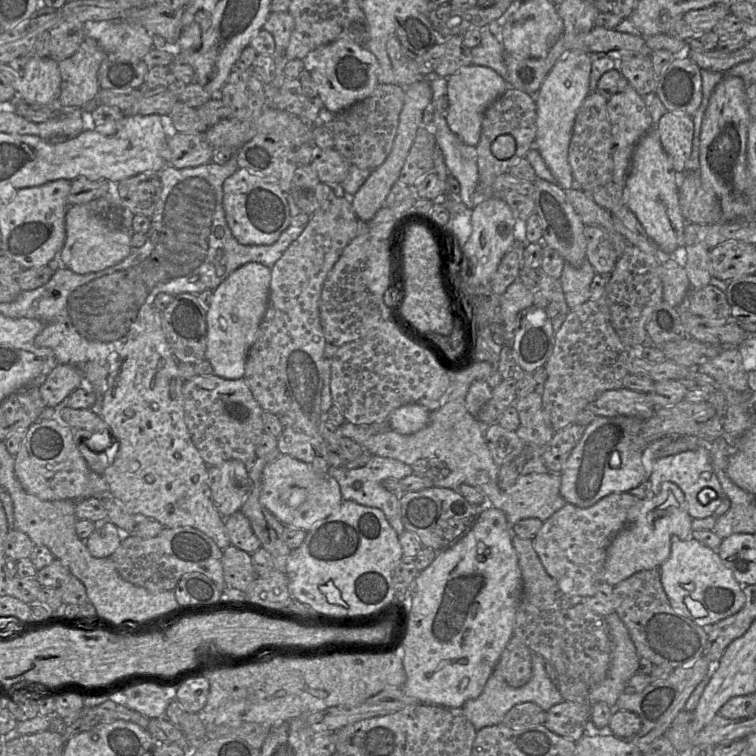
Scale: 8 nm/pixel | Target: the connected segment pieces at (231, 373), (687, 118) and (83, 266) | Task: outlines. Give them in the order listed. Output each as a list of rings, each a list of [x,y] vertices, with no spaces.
[[[247,263],[225,279],[213,292],[212,301],[206,311],[207,344],[205,358],[213,367],[215,375],[225,379],[244,378],[249,350],[257,338],[260,324],[267,309],[271,283],[271,269],[261,263]]]
[[[666,112],[654,125],[663,149],[677,173],[684,172],[692,152],[694,123],[690,115]]]
[[[89,204],[70,205],[65,216],[66,238],[59,252],[63,266],[73,272],[85,275],[100,272],[127,258],[133,250],[133,230],[124,229],[116,222],[116,216],[107,217],[94,212]]]

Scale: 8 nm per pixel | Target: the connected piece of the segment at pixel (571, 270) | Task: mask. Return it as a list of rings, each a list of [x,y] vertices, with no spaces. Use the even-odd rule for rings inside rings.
[[[585,256],[580,267],[565,263],[559,279],[570,310],[590,300],[590,284],[596,272]]]

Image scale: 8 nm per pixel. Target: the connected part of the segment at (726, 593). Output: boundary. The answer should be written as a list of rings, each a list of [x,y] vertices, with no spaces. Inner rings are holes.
[[[673,535],[670,538],[670,543],[671,543],[671,552],[670,555],[668,557],[668,559],[659,567],[659,571],[660,571],[660,579],[661,579],[661,583],[663,586],[663,589],[669,599],[670,605],[672,606],[672,608],[674,609],[674,611],[676,611],[677,613],[685,616],[686,618],[690,619],[693,623],[695,623],[697,626],[699,627],[706,627],[706,626],[712,626],[713,624],[737,613],[745,604],[745,595],[743,593],[743,586],[748,586],[748,585],[740,585],[736,579],[734,578],[731,570],[724,564],[724,562],[720,559],[717,551],[714,551],[710,548],[708,548],[707,546],[703,545],[702,543],[698,542],[695,539],[689,539],[689,540],[681,540],[678,536]],[[686,597],[691,597],[693,600],[699,602],[707,611],[707,616],[703,617],[703,618],[695,618],[693,615],[691,615],[691,613],[689,612],[689,610],[687,609],[684,600]]]

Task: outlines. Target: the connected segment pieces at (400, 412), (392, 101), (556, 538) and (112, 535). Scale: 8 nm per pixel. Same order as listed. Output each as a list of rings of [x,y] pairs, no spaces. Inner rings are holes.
[[[408,403],[394,409],[387,418],[387,423],[394,431],[409,435],[424,428],[430,418],[430,411],[425,407]]]
[[[378,83],[365,99],[340,113],[334,113],[334,119],[329,124],[324,124],[330,125],[334,148],[350,164],[360,168],[373,170],[380,166],[391,152],[404,98],[404,86]]]
[[[627,492],[611,493],[588,508],[566,503],[543,522],[532,540],[534,549],[548,575],[564,594],[569,597],[587,597],[596,593],[607,550],[625,526],[628,511],[640,500]]]
[[[109,520],[94,523],[96,528],[85,541],[86,547],[95,558],[108,558],[121,544],[123,533]]]

